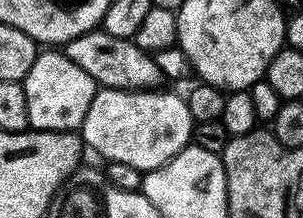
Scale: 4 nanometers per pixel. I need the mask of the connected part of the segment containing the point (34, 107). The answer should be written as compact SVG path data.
M61 51L38 52L35 63L31 63L31 71L27 71L23 84L27 95L29 129L33 131L80 130L91 107L91 99L95 99L99 88L97 81L91 79L91 75L83 71L83 67L71 63L71 59L67 59Z

